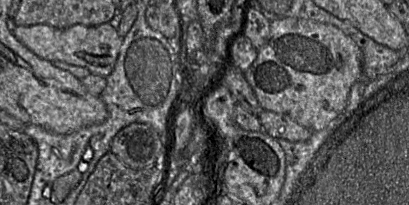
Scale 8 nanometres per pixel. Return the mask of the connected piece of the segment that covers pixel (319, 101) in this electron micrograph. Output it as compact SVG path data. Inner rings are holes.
M284 18L270 22L265 44L258 49L245 78L262 109L290 116L311 132L325 128L345 107L353 84L362 71L362 53L356 43L338 28L302 18Z

